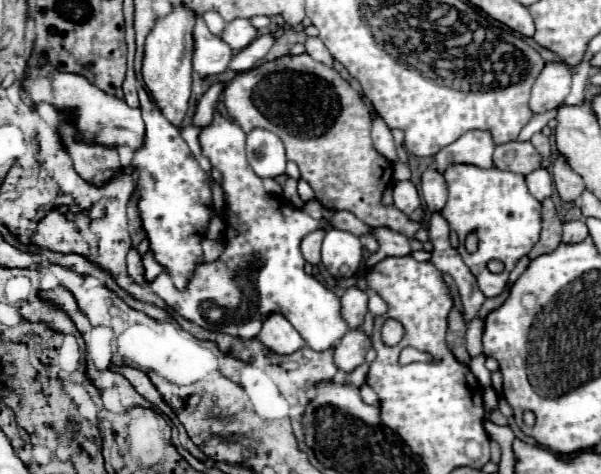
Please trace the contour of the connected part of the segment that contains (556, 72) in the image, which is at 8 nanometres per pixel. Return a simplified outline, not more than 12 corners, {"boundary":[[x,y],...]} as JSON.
{"boundary":[[546,63],[538,75],[530,109],[558,107],[570,93],[570,69]]}

